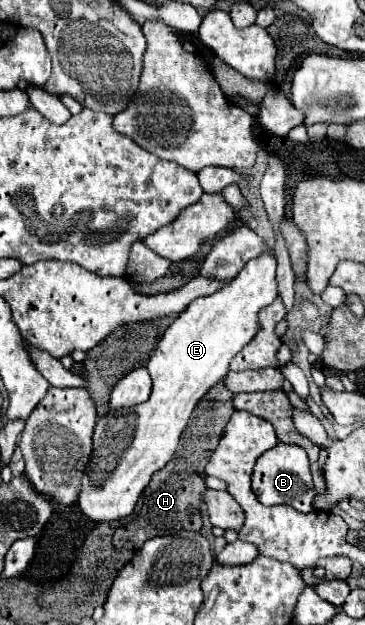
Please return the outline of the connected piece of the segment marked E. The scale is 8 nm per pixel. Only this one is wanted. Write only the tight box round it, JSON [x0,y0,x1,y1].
[77,252,279,522]

